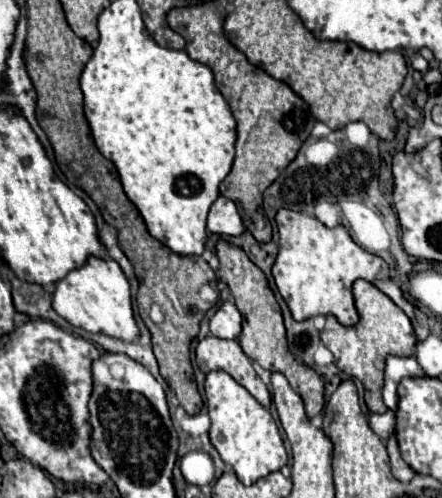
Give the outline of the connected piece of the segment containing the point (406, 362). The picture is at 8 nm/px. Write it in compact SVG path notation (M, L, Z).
M389 355L385 367L385 387L383 387L383 401L389 409L397 409L397 383L403 377L423 377L425 371L417 363L417 359L411 357L397 357Z

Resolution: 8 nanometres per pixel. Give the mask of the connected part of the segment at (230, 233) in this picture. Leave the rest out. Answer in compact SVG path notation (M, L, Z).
M219 197L207 217L207 229L215 235L223 235L223 237L237 237L245 231L243 221L239 217L237 205L233 201L229 201L227 197Z

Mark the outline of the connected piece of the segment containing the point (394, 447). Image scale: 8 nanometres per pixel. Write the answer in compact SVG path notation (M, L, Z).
M393 433L387 441L387 451L389 451L389 459L391 459L391 471L399 481L411 481L415 477L415 471L401 459L398 443Z

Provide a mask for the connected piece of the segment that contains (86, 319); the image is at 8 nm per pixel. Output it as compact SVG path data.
M91 255L85 261L85 265L69 271L67 277L55 283L55 291L51 299L53 299L51 301L53 309L73 327L81 327L89 333L103 333L123 341L135 341L139 337L139 329L135 325L133 309L131 309L129 283L119 263L111 257L101 259Z

